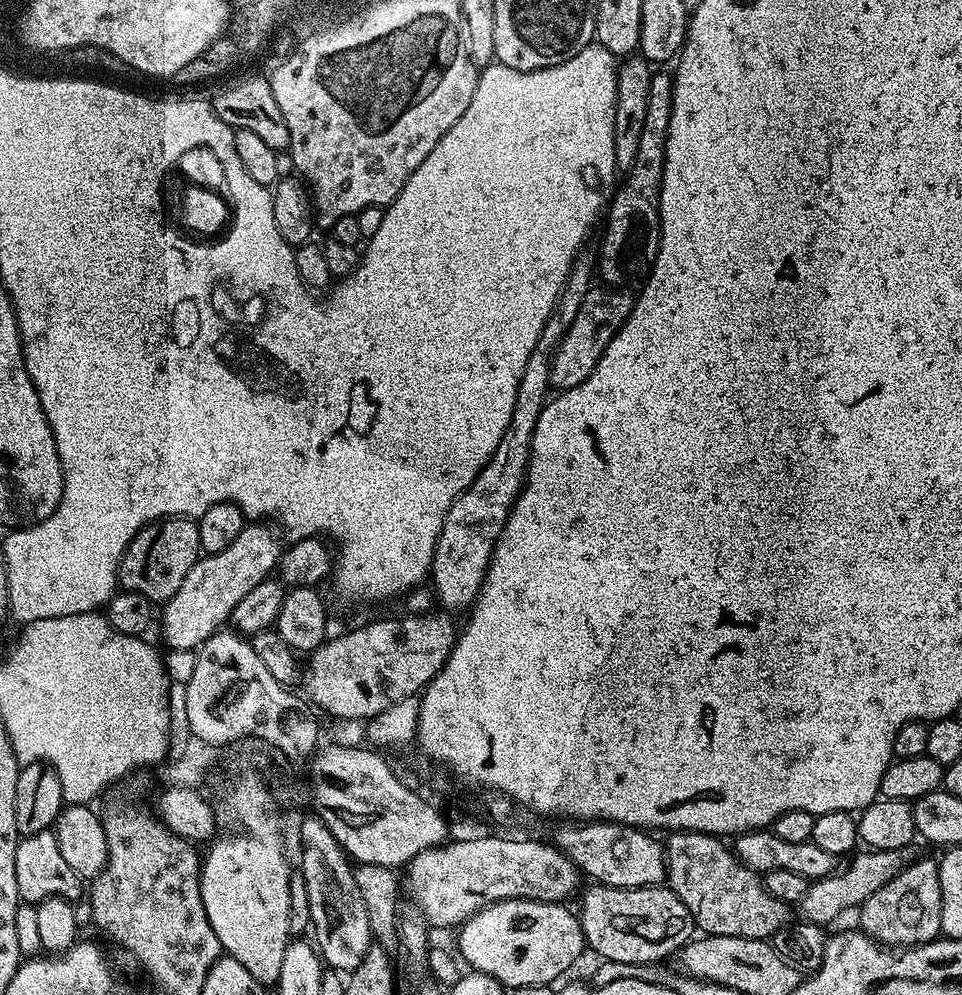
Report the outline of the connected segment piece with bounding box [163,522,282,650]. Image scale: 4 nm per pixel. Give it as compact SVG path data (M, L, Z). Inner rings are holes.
M245 523L242 534L238 534L238 538L234 538L234 542L226 546L226 550L201 555L190 570L190 574L186 574L186 582L182 582L178 594L174 594L163 605L164 640L168 643L169 649L199 649L215 632L223 629L232 620L232 612L238 606L238 602L277 571L282 555L282 544L280 546L279 538L264 524L267 523Z

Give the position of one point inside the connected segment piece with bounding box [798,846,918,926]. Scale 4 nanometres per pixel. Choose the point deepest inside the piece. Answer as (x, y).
(826, 899)

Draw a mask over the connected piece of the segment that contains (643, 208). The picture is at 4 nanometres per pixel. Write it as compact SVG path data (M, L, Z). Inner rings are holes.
M657 71L653 75L652 81L650 82L649 97L646 100L646 118L643 123L642 138L639 139L638 154L636 161L633 164L633 168L626 173L626 179L628 179L628 184L621 183L619 187L615 189L614 195L606 209L606 223L603 225L604 228L604 241L600 244L600 272L598 268L598 276L600 274L601 278L604 280L605 285L619 288L621 290L632 290L637 286L643 285L648 279L648 275L652 273L652 267L656 261L656 255L660 249L660 187L662 186L662 178L664 177L664 159L666 158L666 138L668 137L668 127L670 126L670 114L672 113L672 82L673 77L668 76L664 72Z

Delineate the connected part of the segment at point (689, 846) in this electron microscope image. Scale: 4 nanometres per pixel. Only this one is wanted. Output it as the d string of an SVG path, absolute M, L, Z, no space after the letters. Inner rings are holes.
M683 830L673 831L669 836L672 837L666 841L667 887L675 890L676 897L692 911L695 927L704 936L737 936L742 939L767 941L783 926L786 905L765 890L761 873L740 863L735 851L720 841L723 839L707 832ZM679 884L688 884L688 892L679 888Z

